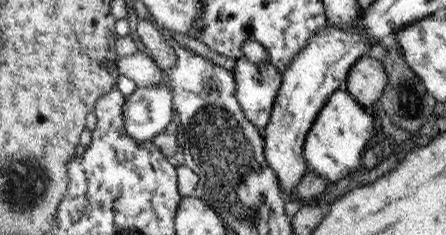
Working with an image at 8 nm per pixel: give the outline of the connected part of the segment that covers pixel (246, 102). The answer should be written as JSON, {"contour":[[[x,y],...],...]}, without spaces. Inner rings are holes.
{"contour":[[[246,55],[235,62],[236,99],[245,118],[256,128],[264,130],[271,118],[276,96],[282,87],[282,75],[270,59],[252,63]]]}

